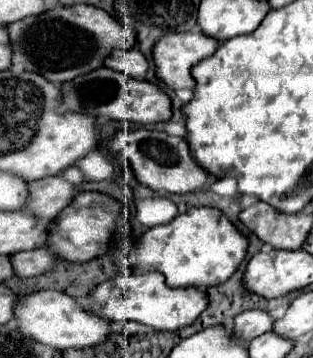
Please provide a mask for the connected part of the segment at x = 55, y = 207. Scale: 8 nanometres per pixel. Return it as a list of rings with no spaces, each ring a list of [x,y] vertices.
[[[45,177],[39,181],[31,181],[31,203],[27,203],[29,211],[35,211],[41,219],[53,221],[79,193],[79,189],[65,181],[63,177]]]

